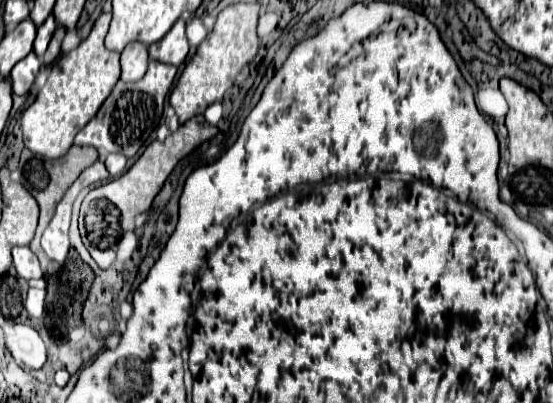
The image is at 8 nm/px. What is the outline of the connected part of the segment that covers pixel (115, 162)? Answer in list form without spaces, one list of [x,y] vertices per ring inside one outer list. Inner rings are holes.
[[[108,154],[106,168],[108,168],[112,178],[120,176],[124,172],[124,166],[126,166],[126,156],[122,156],[122,154]]]

